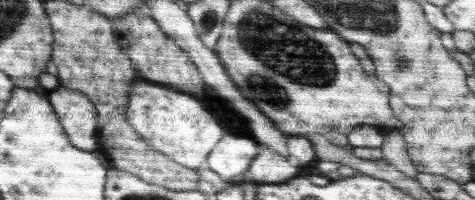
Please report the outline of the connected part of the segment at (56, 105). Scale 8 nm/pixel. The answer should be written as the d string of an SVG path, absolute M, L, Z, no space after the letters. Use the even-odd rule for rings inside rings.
M65 84L59 89L48 91L47 98L63 126L73 147L93 152L98 147L97 110L84 93L67 89Z

